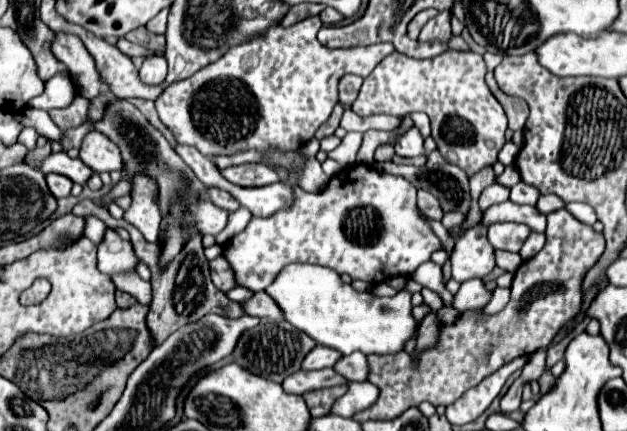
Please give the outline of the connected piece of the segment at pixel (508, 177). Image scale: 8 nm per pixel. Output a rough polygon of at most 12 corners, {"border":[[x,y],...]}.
{"border":[[514,164],[506,166],[496,184],[506,188],[520,182],[520,174]]}

